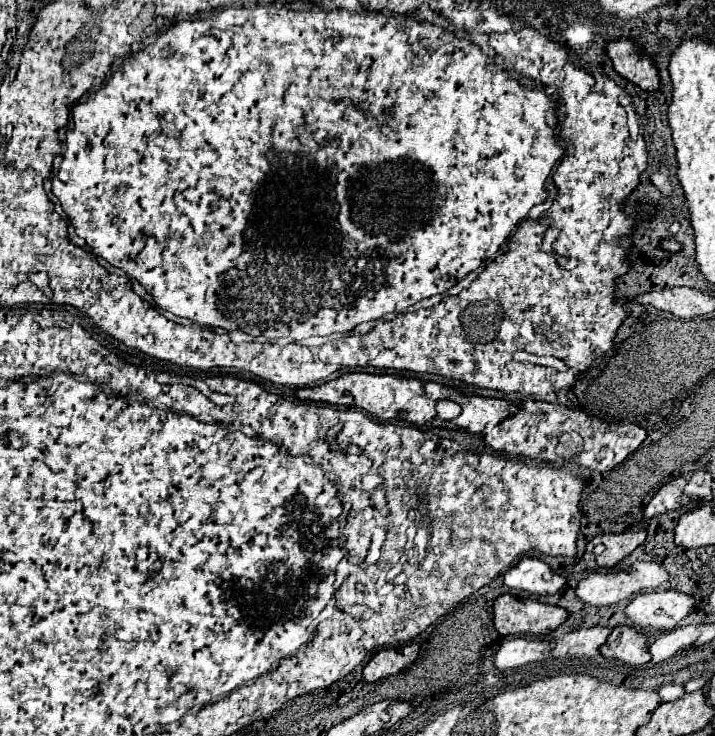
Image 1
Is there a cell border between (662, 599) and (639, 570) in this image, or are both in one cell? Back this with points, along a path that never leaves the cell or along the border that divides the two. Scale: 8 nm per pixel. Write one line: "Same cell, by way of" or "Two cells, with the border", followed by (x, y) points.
Two cells, with the border (632, 598), (633, 596), (637, 596), (637, 594), (648, 592), (651, 590), (657, 590), (657, 588), (662, 588)

